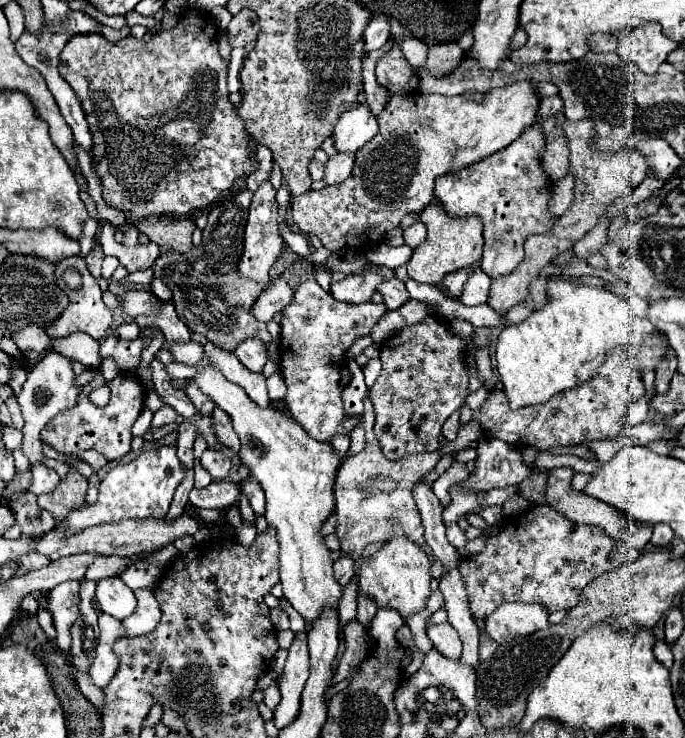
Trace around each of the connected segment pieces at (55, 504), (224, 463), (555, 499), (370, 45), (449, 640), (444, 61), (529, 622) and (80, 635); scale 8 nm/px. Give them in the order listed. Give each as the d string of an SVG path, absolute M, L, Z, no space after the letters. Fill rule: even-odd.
M69 469L67 477L61 479L61 485L57 485L51 493L39 495L39 507L49 511L57 521L61 521L71 509L77 509L85 503L85 491L87 479L75 469Z
M207 449L201 455L201 463L203 467L211 473L213 481L223 481L229 477L231 471L231 459L227 455L221 455L217 449Z
M553 469L549 471L549 479L547 479L547 487L545 487L545 495L543 495L543 503L547 503L549 507L553 507L555 511L559 511L563 517L569 517L569 521L575 523L585 523L585 525L597 525L601 527L607 537L617 539L617 541L625 541L631 547L635 547L637 551L643 551L643 547L649 543L653 529L649 525L639 525L639 527L631 527L627 517L623 517L623 513L619 513L619 509L615 509L613 505L607 505L595 497L589 497L581 491L575 491L571 487L571 477L573 477L573 469Z
M373 17L363 33L363 51L369 53L381 49L387 41L389 41L389 23L385 21L385 17Z
M441 623L441 625L431 625L427 629L429 639L433 641L433 647L443 653L449 659L459 659L461 657L461 641L457 631L449 625L449 623Z
M459 43L431 45L429 59L423 65L423 69L429 69L433 75L447 75L459 65L463 55L465 55L465 51L459 47Z
M503 603L485 621L487 633L501 643L505 629L517 635L531 635L549 627L549 611L539 603Z
M81 581L79 591L79 617L75 625L71 625L71 657L73 665L81 671L87 671L91 665L91 659L95 657L95 645L99 639L99 627L97 627L97 611L93 609L93 581Z

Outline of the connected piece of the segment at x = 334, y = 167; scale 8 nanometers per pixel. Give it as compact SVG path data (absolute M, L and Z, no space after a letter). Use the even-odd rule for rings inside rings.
M337 153L333 155L327 165L325 165L325 183L327 185L337 185L341 181L345 181L351 175L355 163L355 153Z

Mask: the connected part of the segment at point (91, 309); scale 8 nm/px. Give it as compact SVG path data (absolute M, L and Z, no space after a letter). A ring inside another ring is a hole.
M67 257L67 259L63 259L61 263L57 263L55 279L57 279L59 287L63 271L69 269L69 267L77 269L77 271L83 275L83 287L81 287L79 291L71 291L71 289L65 289L65 287L63 287L63 291L65 291L67 297L69 297L69 305L67 305L67 309L65 309L55 321L51 321L51 325L45 325L43 329L45 329L45 333L47 333L49 337L67 337L67 335L71 335L71 333L75 333L75 331L83 331L83 333L91 335L93 339L101 339L101 337L107 335L107 331L109 331L109 327L111 327L111 321L113 321L113 319L111 319L111 309L103 303L103 299L101 299L101 289L99 289L99 285L97 285L97 279L91 277L91 273L89 273L87 263L85 263L83 257Z

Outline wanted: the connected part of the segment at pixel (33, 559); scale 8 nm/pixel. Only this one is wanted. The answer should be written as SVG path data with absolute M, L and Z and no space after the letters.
M27 553L27 555L21 557L21 565L25 569L39 569L43 565L49 565L49 563L51 563L51 559L49 557L43 557L41 553Z

